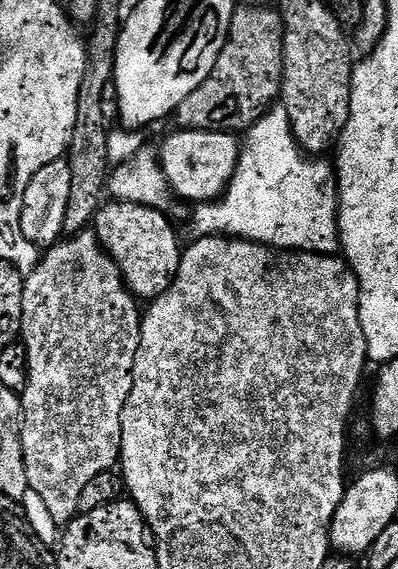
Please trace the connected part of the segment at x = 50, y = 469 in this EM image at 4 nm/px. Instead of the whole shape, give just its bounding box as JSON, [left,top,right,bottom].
[21,231,141,527]

